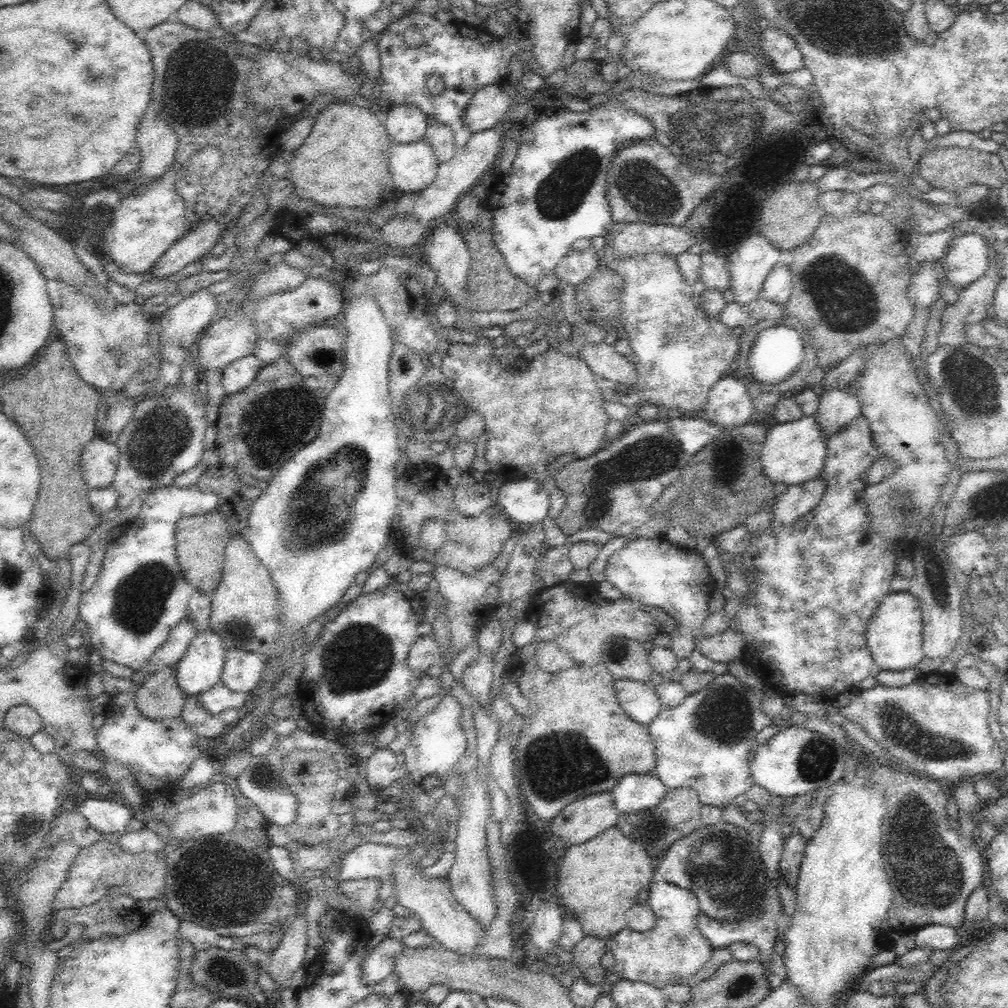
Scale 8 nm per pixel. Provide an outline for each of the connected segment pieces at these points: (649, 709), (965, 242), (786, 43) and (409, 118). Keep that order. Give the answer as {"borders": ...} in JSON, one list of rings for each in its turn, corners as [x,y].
{"borders":[[[[614,680],[614,690],[620,706],[628,717],[644,726],[648,726],[662,709],[655,689],[656,681]]],[[[980,234],[954,235],[941,261],[944,276],[954,288],[972,285],[989,268],[992,251]]],[[[772,27],[759,34],[760,56],[770,57],[777,73],[792,72],[803,68],[804,59],[796,42],[784,30]]],[[[396,104],[384,108],[383,123],[392,142],[410,144],[424,138],[428,118],[418,105]]]]}

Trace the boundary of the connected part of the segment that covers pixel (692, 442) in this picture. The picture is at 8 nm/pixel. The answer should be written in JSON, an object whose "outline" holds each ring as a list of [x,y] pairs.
{"outline":[[[704,416],[698,418],[670,418],[666,425],[670,427],[672,435],[679,440],[682,450],[686,454],[696,454],[704,446],[718,437],[720,430]]]}

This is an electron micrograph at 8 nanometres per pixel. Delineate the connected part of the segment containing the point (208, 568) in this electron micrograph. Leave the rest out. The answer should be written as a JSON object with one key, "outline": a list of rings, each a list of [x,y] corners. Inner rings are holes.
{"outline":[[[217,509],[206,514],[187,516],[177,522],[175,547],[178,563],[184,578],[194,590],[210,595],[216,591],[223,576],[225,548],[234,534],[226,517]]]}

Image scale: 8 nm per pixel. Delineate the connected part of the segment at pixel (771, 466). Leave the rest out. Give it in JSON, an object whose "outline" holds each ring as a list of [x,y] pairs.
{"outline":[[[803,415],[799,420],[778,424],[769,430],[761,450],[761,463],[772,482],[792,486],[820,477],[826,455],[827,438],[822,435],[815,416]]]}

